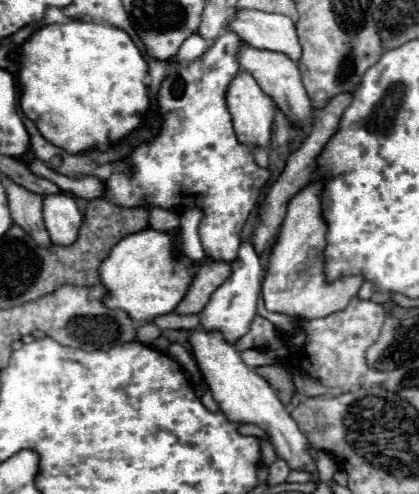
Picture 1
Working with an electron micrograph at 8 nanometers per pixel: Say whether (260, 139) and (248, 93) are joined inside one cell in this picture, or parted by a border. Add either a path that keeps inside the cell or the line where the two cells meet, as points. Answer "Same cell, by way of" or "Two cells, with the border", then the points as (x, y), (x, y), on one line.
Same cell, by way of (261, 115)

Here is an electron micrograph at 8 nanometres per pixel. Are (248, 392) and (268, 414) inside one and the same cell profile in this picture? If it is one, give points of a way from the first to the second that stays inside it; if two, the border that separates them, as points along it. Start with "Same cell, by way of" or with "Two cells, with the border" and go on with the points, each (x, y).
Same cell, by way of (256, 401)

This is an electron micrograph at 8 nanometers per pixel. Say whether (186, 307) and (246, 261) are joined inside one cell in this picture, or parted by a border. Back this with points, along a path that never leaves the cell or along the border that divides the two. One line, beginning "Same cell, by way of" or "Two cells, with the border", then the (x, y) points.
Two cells, with the border (201, 314), (204, 307), (208, 305), (212, 293), (230, 278), (232, 262)

